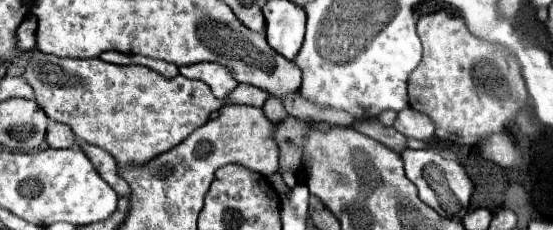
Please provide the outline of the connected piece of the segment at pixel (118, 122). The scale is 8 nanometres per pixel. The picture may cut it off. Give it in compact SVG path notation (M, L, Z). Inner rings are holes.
M37 51L23 79L35 89L37 103L49 119L69 125L79 139L105 149L119 165L145 163L173 149L225 103L261 107L269 97L259 88L241 83L227 99L220 100L213 97L203 81L191 81L183 75L167 79L145 65L113 65L101 59L61 59Z

